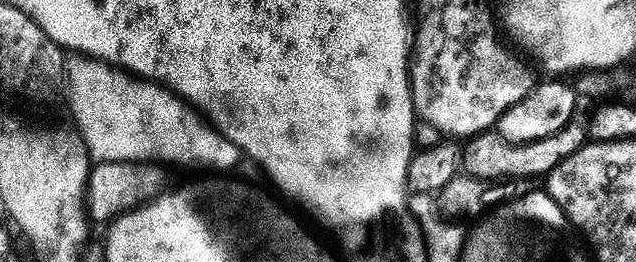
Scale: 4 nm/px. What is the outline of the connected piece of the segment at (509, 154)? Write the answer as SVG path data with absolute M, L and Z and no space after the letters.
M577 122L568 124L563 130L559 130L559 134L530 144L512 144L495 130L482 132L472 140L464 141L463 151L460 153L460 167L464 175L471 176L478 182L533 180L536 176L548 177L549 173L555 170L555 166L559 166L567 158L571 158L571 154L585 147L587 136L582 125L580 128L579 124Z

